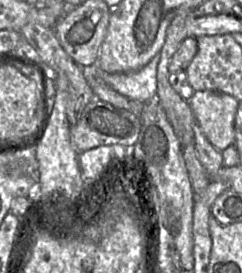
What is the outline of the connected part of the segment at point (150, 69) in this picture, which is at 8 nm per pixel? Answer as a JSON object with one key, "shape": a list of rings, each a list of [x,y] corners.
{"shape":[[[157,53],[143,68],[130,73],[107,73],[95,64],[83,67],[83,75],[91,74],[101,79],[121,95],[141,102],[154,99],[157,92]]]}

